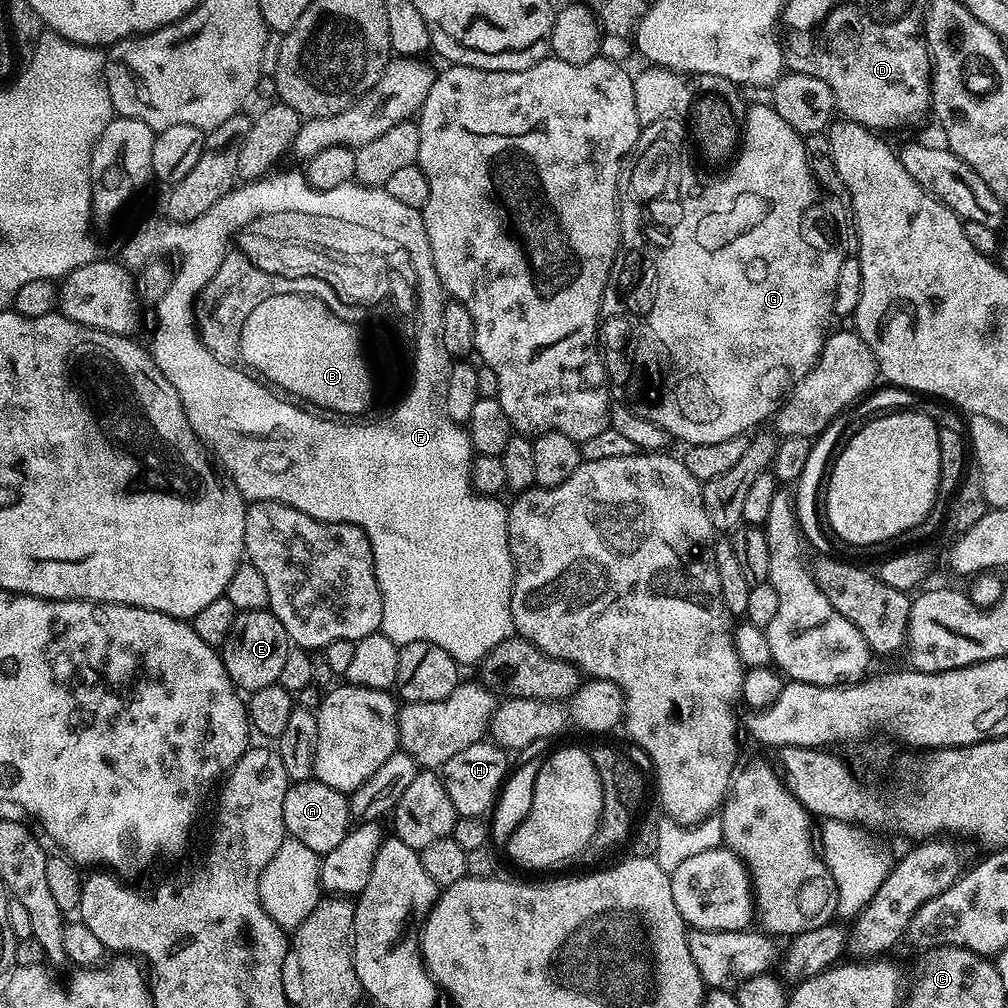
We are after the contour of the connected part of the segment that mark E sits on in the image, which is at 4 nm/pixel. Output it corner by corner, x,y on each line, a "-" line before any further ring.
264,609
237,613
235,624
220,653
232,683
237,689
251,694
279,681
289,647
290,641
285,627
276,615
269,609

